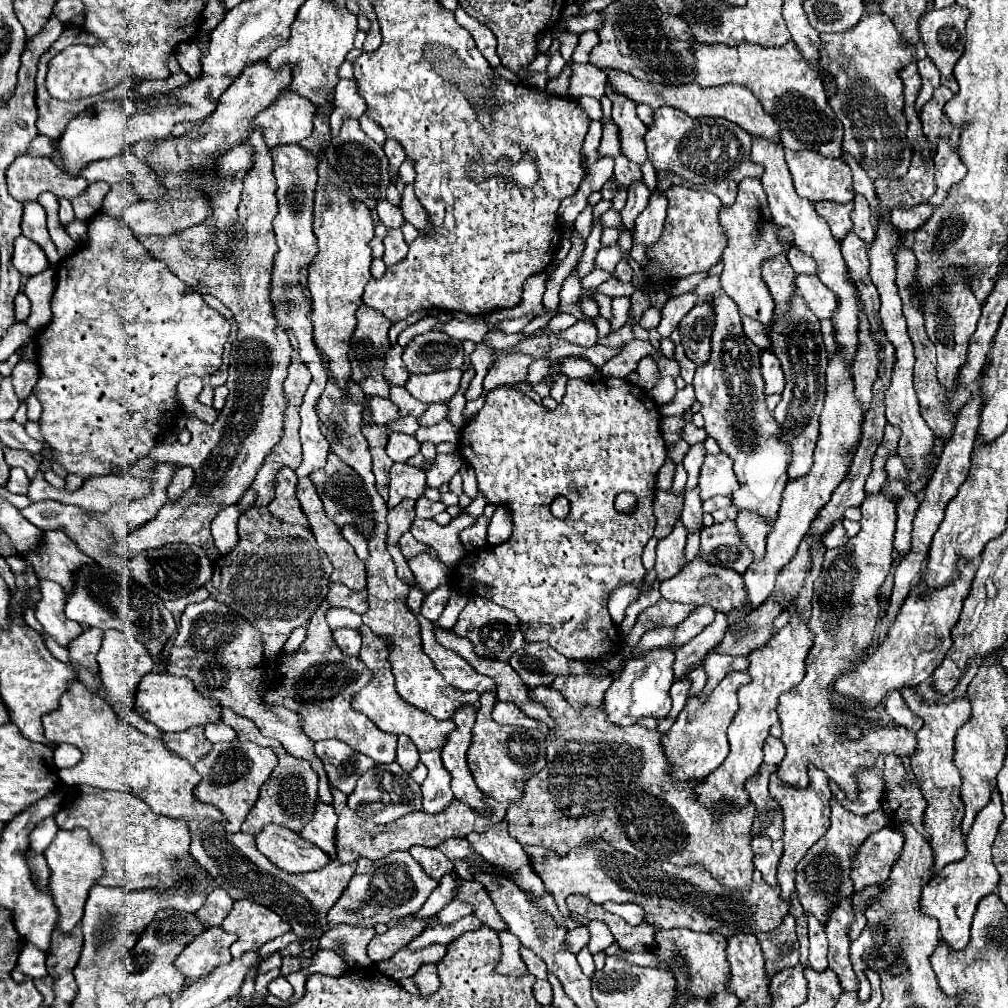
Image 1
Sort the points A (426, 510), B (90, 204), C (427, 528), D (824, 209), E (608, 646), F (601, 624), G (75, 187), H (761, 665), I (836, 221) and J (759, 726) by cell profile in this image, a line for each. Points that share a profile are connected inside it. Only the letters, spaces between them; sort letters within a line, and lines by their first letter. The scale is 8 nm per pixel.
A
B
C
D I
E F
G
H J

